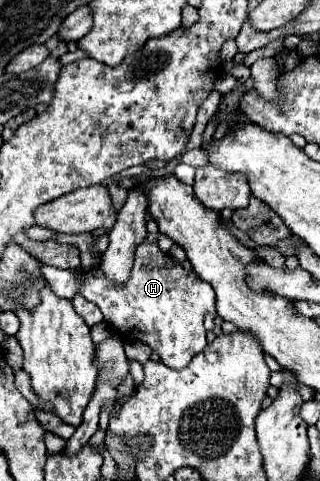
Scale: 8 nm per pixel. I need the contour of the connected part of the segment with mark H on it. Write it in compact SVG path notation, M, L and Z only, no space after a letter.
M145 240L137 246L131 276L121 286L107 280L99 264L89 270L79 268L77 276L81 286L79 294L101 308L107 326L121 336L147 344L159 354L165 366L181 370L207 346L203 320L205 314L217 316L213 286L199 280L195 272L187 272L183 266L175 264L165 252L161 252L157 242Z

